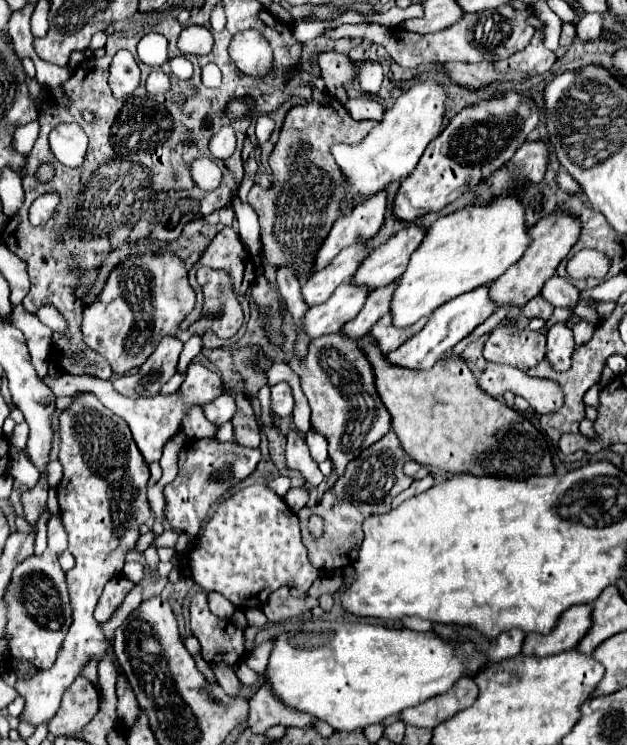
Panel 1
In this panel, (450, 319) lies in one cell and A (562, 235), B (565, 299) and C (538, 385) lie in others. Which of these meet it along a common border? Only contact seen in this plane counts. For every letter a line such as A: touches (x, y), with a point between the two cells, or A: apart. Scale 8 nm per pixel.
A: touches (490, 297)
B: apart
C: apart

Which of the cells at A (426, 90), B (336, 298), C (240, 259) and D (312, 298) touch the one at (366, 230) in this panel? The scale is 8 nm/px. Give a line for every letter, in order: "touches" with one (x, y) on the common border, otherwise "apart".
A: touches (372, 194)
B: apart
C: apart
D: touches (340, 250)

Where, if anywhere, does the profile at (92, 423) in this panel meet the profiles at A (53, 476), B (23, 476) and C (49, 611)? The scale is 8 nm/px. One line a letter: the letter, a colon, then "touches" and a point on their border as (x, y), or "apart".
A: touches (62, 472)
B: apart
C: touches (68, 628)

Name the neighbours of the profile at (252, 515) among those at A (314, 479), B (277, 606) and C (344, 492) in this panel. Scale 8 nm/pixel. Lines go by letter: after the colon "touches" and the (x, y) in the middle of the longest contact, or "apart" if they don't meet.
A: apart
B: touches (274, 591)
C: touches (309, 561)

